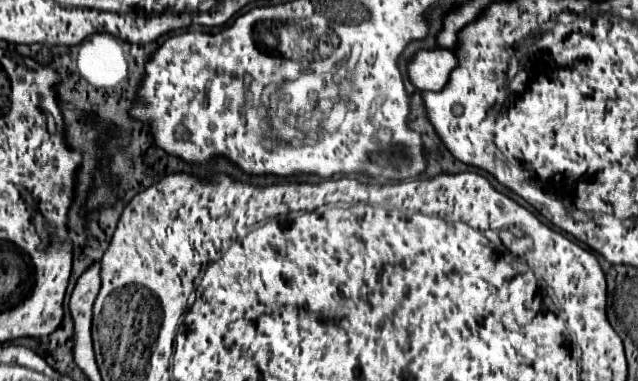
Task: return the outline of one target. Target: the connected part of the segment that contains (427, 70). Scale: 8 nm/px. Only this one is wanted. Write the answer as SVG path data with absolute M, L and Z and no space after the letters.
M452 49L418 50L406 64L410 82L418 90L442 90L448 82L450 70L456 66L456 56Z

